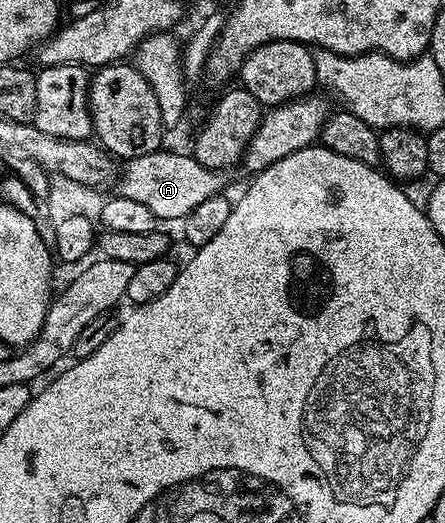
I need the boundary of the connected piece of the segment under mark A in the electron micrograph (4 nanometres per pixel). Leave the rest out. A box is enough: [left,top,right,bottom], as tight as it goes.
[117,149,225,221]

